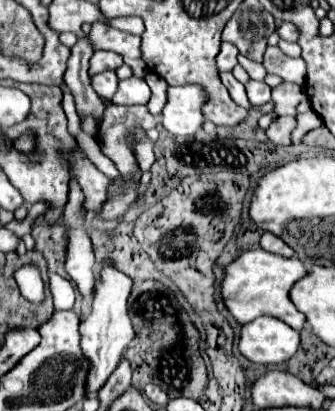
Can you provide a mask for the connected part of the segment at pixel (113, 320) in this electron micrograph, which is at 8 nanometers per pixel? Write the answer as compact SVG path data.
M106 261L102 265L102 271L98 275L98 283L96 283L96 289L94 289L94 299L92 299L92 305L90 305L90 313L84 317L84 321L80 325L82 351L84 351L84 355L88 355L88 361L90 361L88 393L98 391L104 385L108 375L120 363L120 357L124 355L124 349L134 339L132 337L134 329L132 329L130 317L128 317L128 295L132 291L132 285L134 285L132 277L118 271L110 261Z

